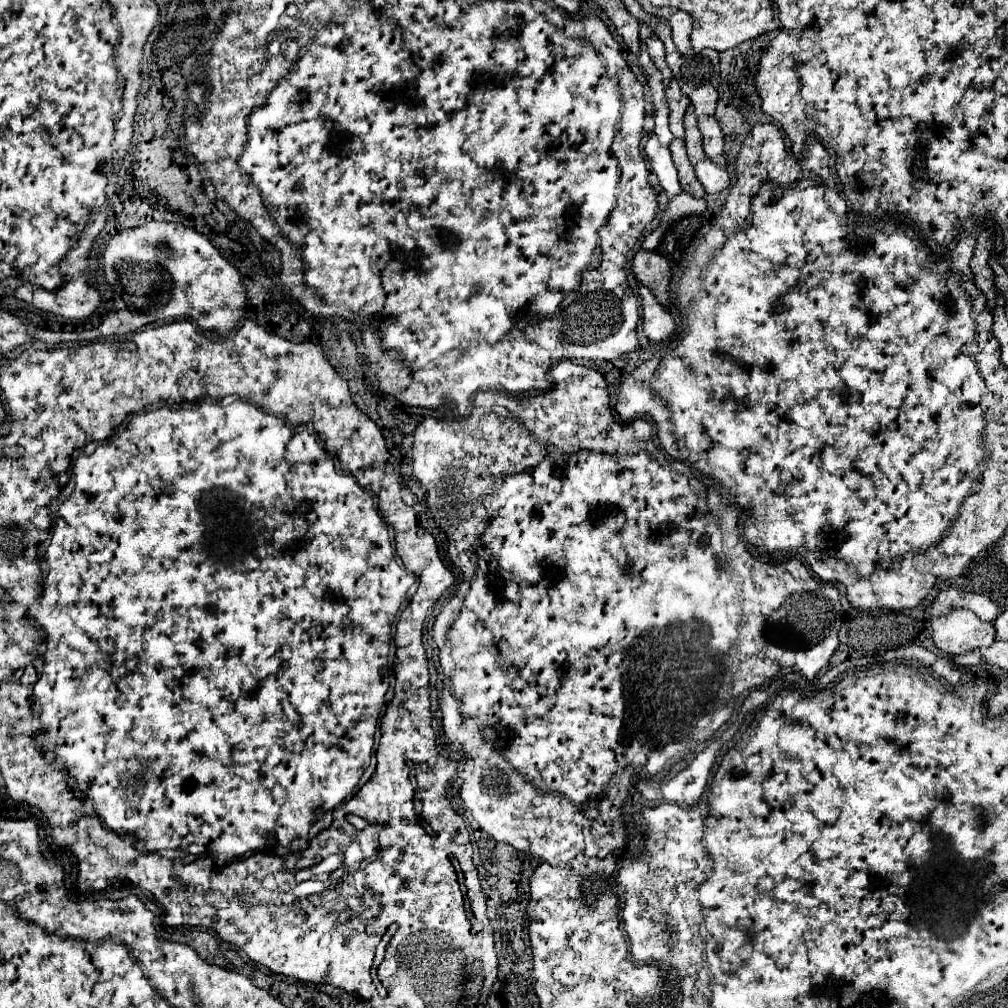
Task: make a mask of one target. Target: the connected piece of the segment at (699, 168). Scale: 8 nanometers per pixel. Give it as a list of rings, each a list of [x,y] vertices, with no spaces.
[[[702,160],[702,164],[696,164],[696,176],[702,182],[704,190],[708,194],[716,194],[728,188],[730,184],[730,176],[724,168],[720,168],[718,164],[714,164],[712,160]]]

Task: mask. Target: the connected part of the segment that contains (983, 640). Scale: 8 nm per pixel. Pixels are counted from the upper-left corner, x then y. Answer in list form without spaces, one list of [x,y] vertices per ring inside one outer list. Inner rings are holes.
[[[958,608],[946,616],[932,618],[932,640],[944,654],[964,654],[976,648],[988,648],[994,642],[994,624],[982,622],[974,612]]]

